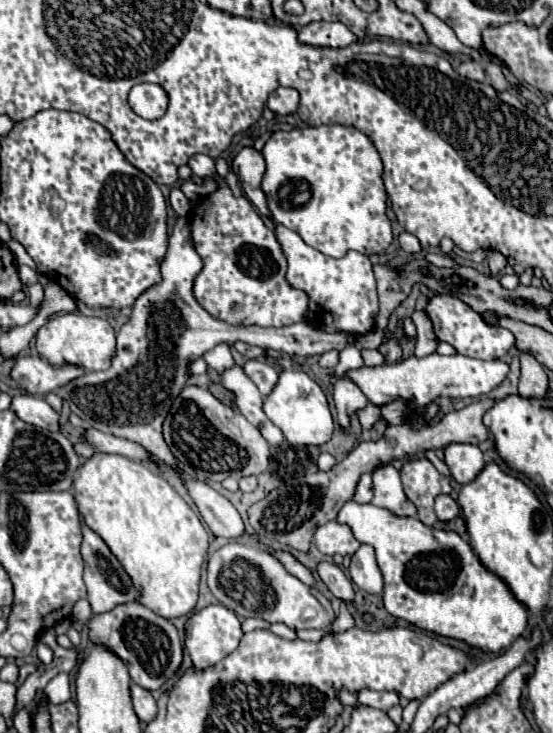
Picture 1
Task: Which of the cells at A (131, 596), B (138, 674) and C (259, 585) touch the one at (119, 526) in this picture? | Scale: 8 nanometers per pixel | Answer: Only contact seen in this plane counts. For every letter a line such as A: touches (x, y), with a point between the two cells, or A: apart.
A: touches (116, 558)
B: touches (153, 611)
C: touches (206, 559)

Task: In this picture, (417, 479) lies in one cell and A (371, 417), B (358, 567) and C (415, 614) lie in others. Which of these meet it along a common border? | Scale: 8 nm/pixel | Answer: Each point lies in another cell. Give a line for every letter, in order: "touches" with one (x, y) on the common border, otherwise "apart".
A: apart
B: apart
C: touches (423, 522)

